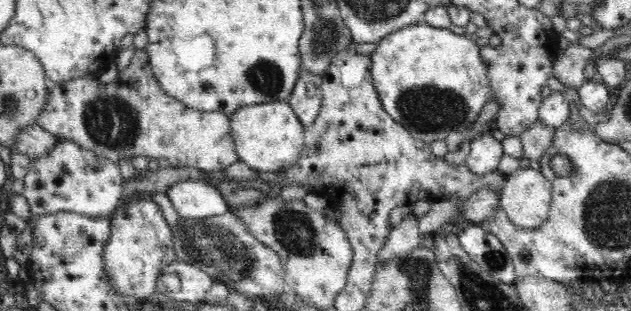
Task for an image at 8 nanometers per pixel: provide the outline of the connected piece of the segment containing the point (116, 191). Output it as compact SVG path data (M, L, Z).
M62 140L54 151L31 161L24 182L22 195L30 206L29 220L58 211L76 212L93 218L110 218L125 201L124 181L118 165L96 157L94 153L80 149L70 141Z

